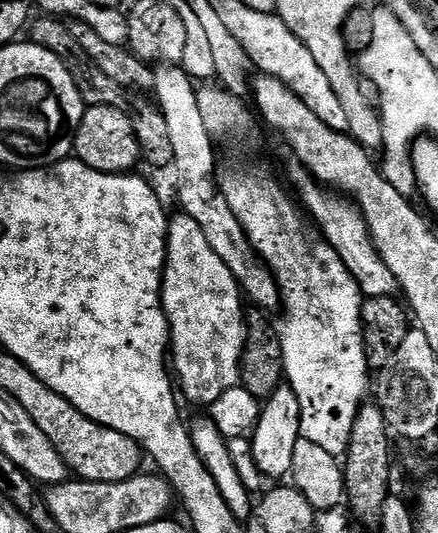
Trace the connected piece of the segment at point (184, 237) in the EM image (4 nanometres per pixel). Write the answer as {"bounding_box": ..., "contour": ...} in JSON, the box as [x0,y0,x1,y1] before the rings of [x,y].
{"bounding_box":[162,211,248,407],"contour":[[[183,211],[178,215],[169,218],[166,265],[162,268],[162,310],[170,324],[172,369],[181,396],[194,405],[209,407],[224,391],[239,388],[242,379],[242,352],[246,350],[248,332],[242,318],[244,294],[232,271],[228,271],[228,263],[208,243],[200,224]]]}

